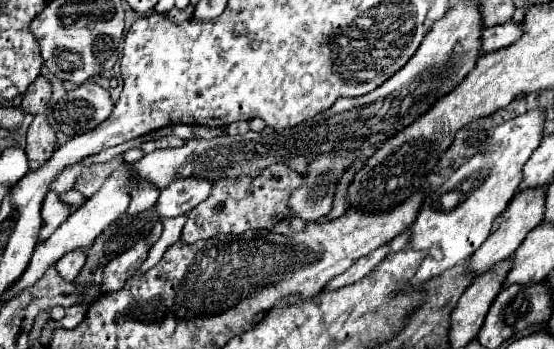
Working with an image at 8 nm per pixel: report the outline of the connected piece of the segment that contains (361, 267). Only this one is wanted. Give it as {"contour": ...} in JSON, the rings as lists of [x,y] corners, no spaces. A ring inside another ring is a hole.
{"contour":[[[383,245],[383,247],[375,249],[375,251],[371,251],[369,255],[357,259],[345,273],[341,273],[339,277],[335,277],[325,289],[327,289],[327,291],[329,291],[329,289],[339,289],[339,287],[345,287],[345,285],[351,285],[351,283],[363,279],[377,263],[381,263],[381,261],[387,257],[389,251],[391,251],[389,245]]]}

